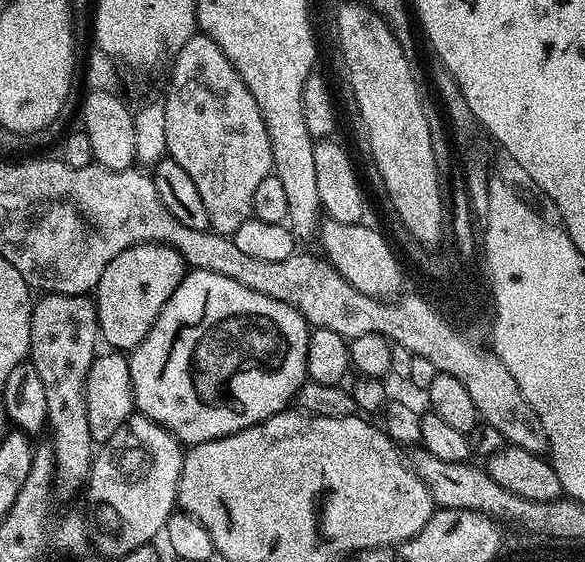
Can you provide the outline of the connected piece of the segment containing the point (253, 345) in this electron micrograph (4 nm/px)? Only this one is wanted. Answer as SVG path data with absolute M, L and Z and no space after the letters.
M190 269L183 277L180 287L172 291L168 303L160 311L156 323L148 331L148 335L129 354L130 370L132 371L132 391L134 392L134 407L141 416L152 419L158 425L182 442L183 446L208 443L212 439L220 439L232 435L241 429L259 425L264 419L283 412L286 405L297 398L300 387L308 380L306 376L306 360L312 329L300 315L300 311L288 303L280 303L276 299L268 299L268 295L260 295L260 291L252 291L244 287L244 283L236 283L236 279L228 279L228 275L216 275L212 271Z

